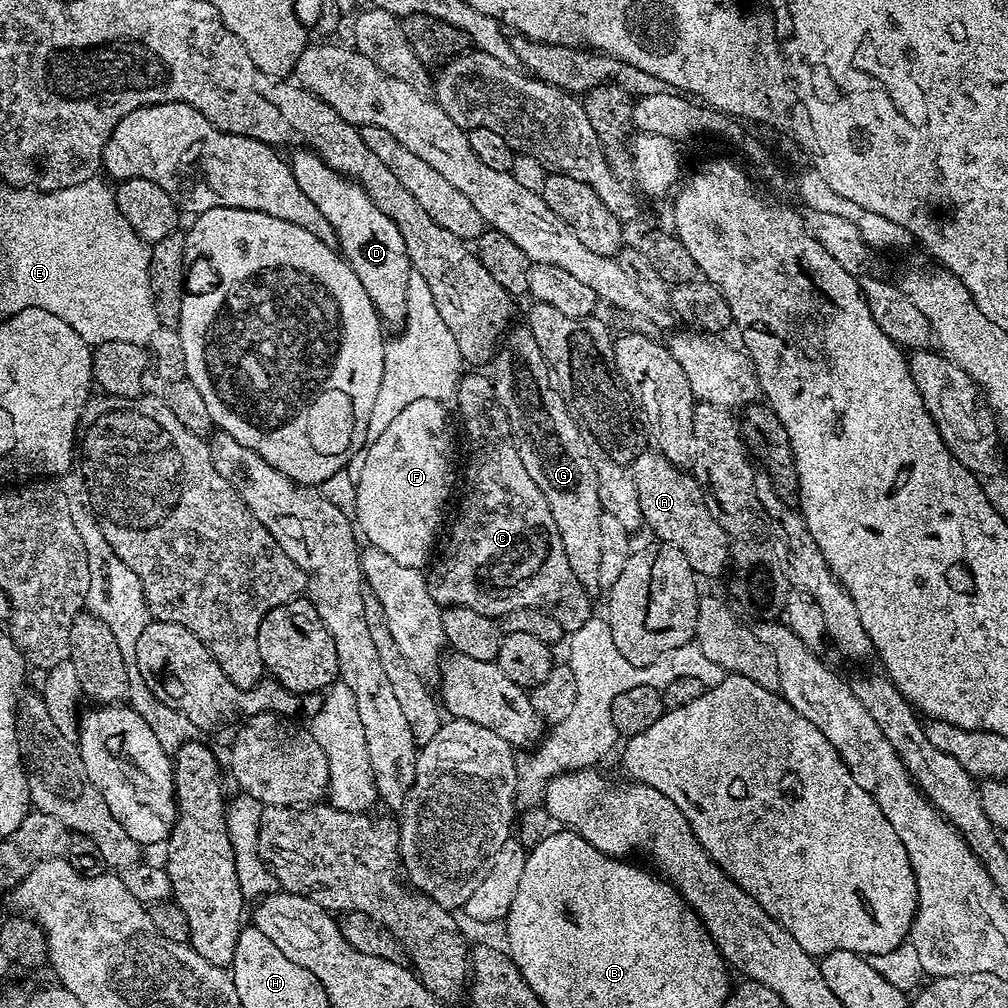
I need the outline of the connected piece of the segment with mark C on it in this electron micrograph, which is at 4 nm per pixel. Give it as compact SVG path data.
M476 370L469 372L472 372L469 376L468 373L461 375L460 384L456 388L454 397L454 405L456 404L457 410L460 411L460 420L464 423L464 440L468 443L468 461L465 462L464 468L462 464L464 497L460 500L460 509L456 512L456 521L452 524L452 533L448 536L448 545L445 546L444 553L441 556L439 553L427 569L430 598L434 598L434 602L441 606L466 606L470 610L478 610L478 614L497 618L502 618L510 610L537 608L546 614L550 614L550 618L554 618L554 622L558 622L558 626L562 626L565 633L571 634L574 630L578 630L578 626L582 626L587 620L593 619L592 604L588 601L591 600L590 594L582 586L582 582L578 582L578 578L574 578L574 570L570 570L570 562L566 562L566 550L562 550L562 534L558 534L558 526L554 526L554 514L550 514L550 506L546 502L542 490L538 490L538 485L532 481L530 474L526 474L526 466L522 466L522 458L518 458L516 447L512 444L512 431L508 425L506 410L494 394L491 379L487 375L479 376L476 373L479 371Z

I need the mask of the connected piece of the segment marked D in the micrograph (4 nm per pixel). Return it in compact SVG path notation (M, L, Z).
M296 150L290 156L292 173L298 187L304 191L322 210L322 214L334 226L338 251L348 265L358 274L362 286L366 286L366 294L370 294L370 302L374 302L381 321L385 325L403 325L406 318L406 282L408 273L412 271L412 263L406 254L406 242L402 242L402 234L398 234L398 226L374 206L370 194L362 186L338 174L322 158L318 158L307 150Z

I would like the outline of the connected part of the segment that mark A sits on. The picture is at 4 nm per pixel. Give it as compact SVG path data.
M642 450L636 455L632 469L634 486L638 486L638 506L642 506L644 524L656 535L653 537L659 543L678 546L697 577L720 576L724 571L725 575L730 568L728 535L710 507L701 481L691 471L670 462L655 450Z

